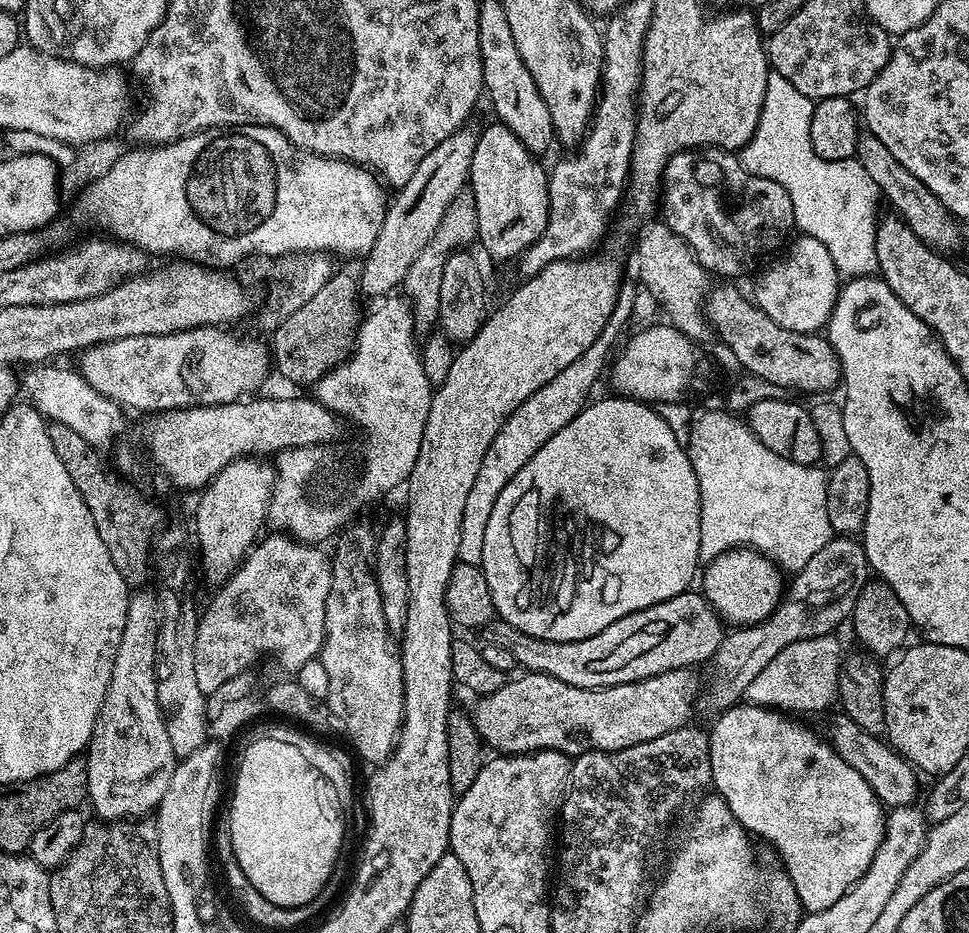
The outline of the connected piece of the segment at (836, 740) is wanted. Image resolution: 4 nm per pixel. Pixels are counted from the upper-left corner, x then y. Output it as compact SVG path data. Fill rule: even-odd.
M837 714L832 720L832 725L826 731L827 739L832 748L844 759L874 791L876 797L880 799L881 805L889 809L906 808L917 803L916 791L920 784L916 781L918 777L917 769L913 768L912 763L905 756L900 755L891 744L885 742L880 736L872 736L866 730L862 730L849 718L843 714Z

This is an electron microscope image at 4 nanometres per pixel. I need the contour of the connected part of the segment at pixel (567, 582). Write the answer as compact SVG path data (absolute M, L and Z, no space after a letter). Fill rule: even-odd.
M592 400L570 423L550 437L498 494L489 521L486 522L479 567L484 569L497 617L516 627L522 634L532 635L534 638L574 642L598 634L628 614L646 610L656 603L666 602L675 595L689 591L693 587L692 579L695 576L697 579L701 564L700 487L681 437L679 440L675 430L654 409L647 408L636 400Z

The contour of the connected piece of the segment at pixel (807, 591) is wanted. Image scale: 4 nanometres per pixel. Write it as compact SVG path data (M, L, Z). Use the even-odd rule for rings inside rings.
M837 535L828 540L826 546L802 570L791 577L786 588L786 595L782 603L768 619L761 624L750 624L737 627L725 635L721 644L710 659L712 666L712 693L708 696L708 708L712 714L719 714L726 708L731 708L733 704L741 703L745 699L745 692L750 682L754 681L766 664L777 657L786 646L799 639L818 638L820 635L833 635L840 623L847 621L851 617L854 606L858 602L858 594L863 590L864 585L869 583L870 569L866 558L864 545L855 537L847 535Z

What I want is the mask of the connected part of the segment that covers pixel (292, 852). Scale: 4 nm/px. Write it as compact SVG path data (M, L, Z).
M261 734L256 744L249 746L236 772L232 813L226 827L242 874L250 878L262 898L287 908L313 903L336 868L344 844L344 822L346 812L332 812L332 788L324 788L324 780L316 780L316 772L308 772L308 764L300 764L300 756L292 756L292 748L276 748L276 742L267 734Z

